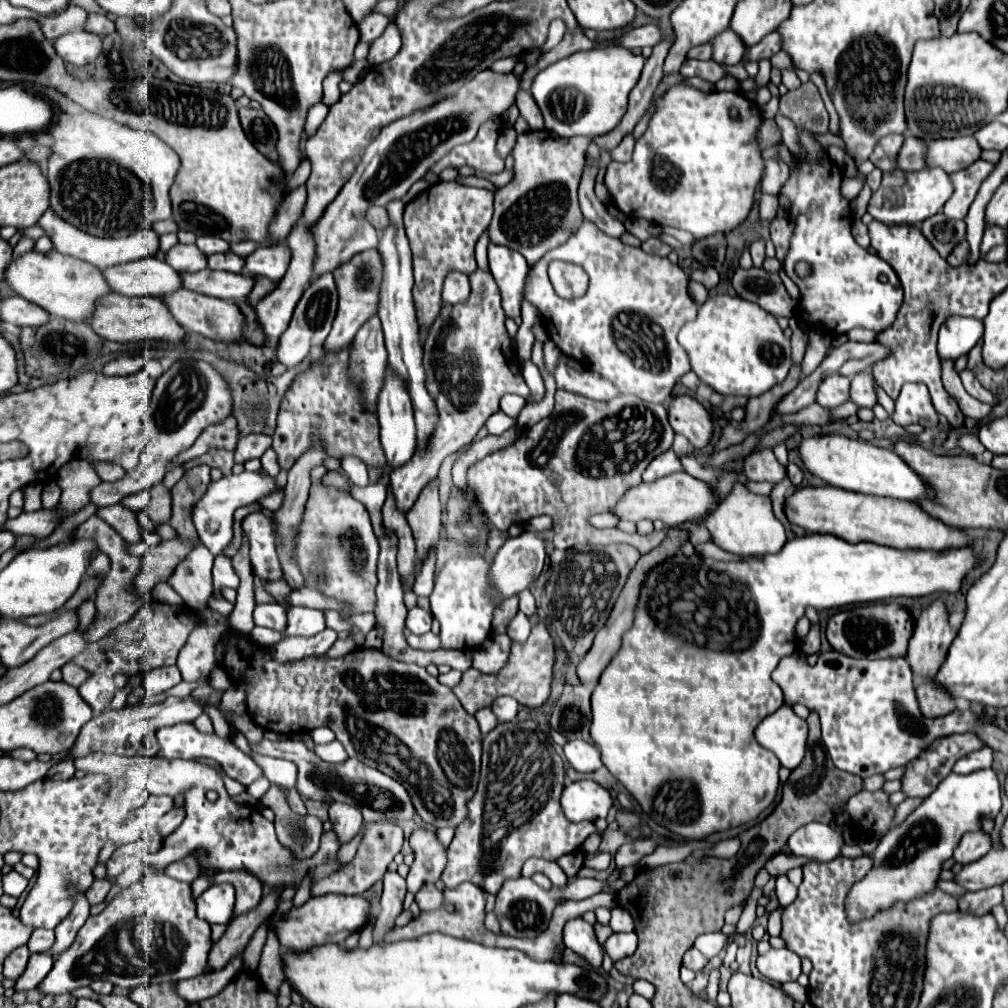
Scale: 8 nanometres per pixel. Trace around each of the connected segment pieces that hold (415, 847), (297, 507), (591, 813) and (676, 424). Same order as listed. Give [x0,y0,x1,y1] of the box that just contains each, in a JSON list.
[[406,829,446,893],[272,441,326,591],[562,781,612,821],[668,395,712,449]]

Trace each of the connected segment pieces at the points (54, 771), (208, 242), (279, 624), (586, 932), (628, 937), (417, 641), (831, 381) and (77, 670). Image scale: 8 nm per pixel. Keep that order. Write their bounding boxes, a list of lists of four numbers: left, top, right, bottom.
[[47,760,75,781],[196,235,230,255],[254,603,286,631],[564,919,604,969],[604,933,636,963],[408,633,441,651],[816,375,850,409],[62,661,88,687]]

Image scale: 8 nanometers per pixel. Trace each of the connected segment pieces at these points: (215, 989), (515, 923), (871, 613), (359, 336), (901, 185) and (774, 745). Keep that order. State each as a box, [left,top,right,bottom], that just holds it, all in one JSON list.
[[174,957,242,1003],[496,877,604,937],[826,603,914,659],[352,317,388,411],[868,167,954,225],[756,705,808,769]]

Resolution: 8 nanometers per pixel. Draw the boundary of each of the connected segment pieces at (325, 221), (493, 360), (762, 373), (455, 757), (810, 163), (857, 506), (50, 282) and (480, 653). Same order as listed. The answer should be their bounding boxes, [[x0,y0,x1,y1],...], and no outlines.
[[310,71,522,279],[390,269,530,513],[678,295,792,397],[216,631,482,829],[782,133,902,335],[784,485,974,551],[6,249,112,321],[472,633,512,673]]

